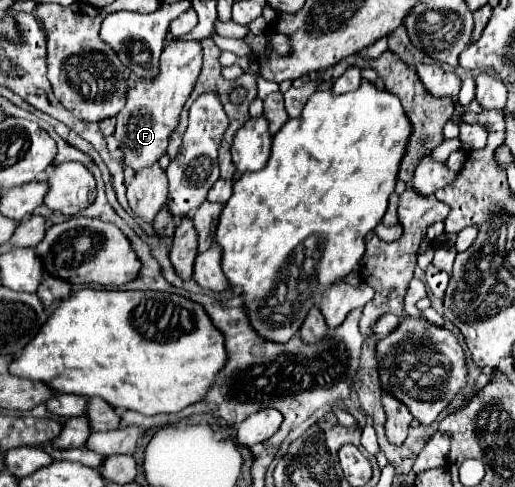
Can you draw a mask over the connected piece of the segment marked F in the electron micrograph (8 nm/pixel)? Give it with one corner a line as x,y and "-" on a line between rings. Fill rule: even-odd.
172,40
160,56
160,74
158,78
146,82
138,82
134,88
126,92
126,104
116,116
114,136
122,148
124,166
134,172
142,168
150,168
158,162
168,148
170,134
176,130
180,122
180,112
196,86
196,78
202,68
202,48
200,42
182,42

